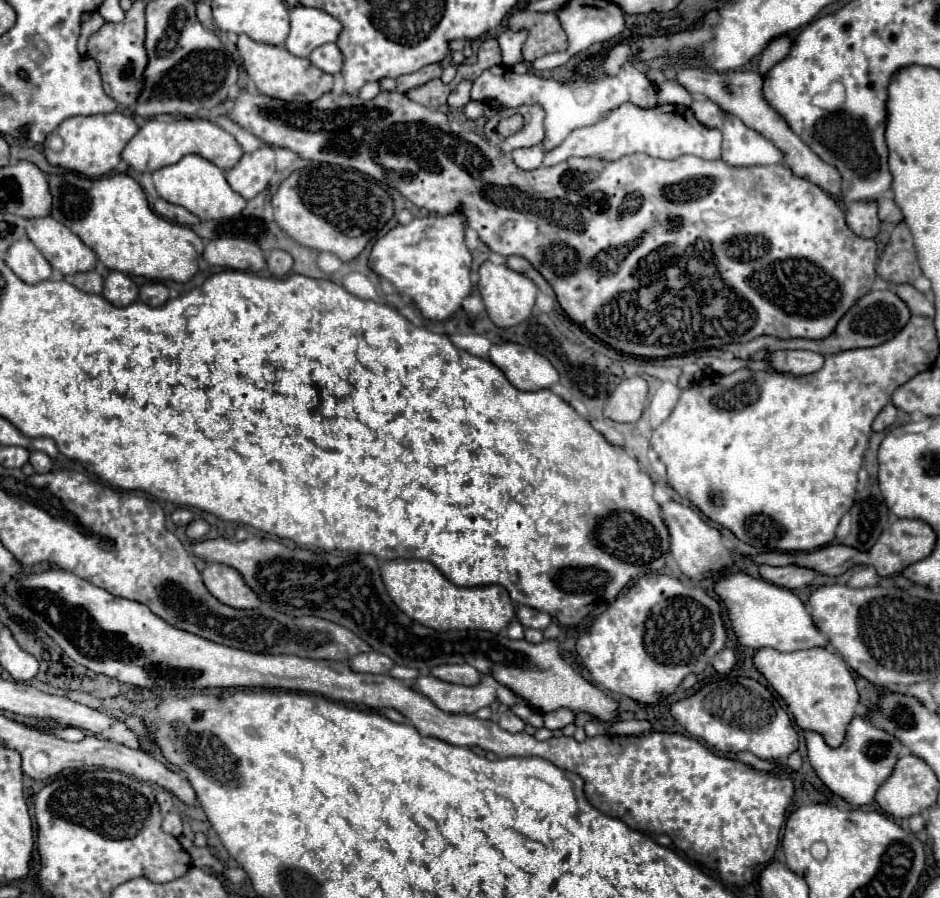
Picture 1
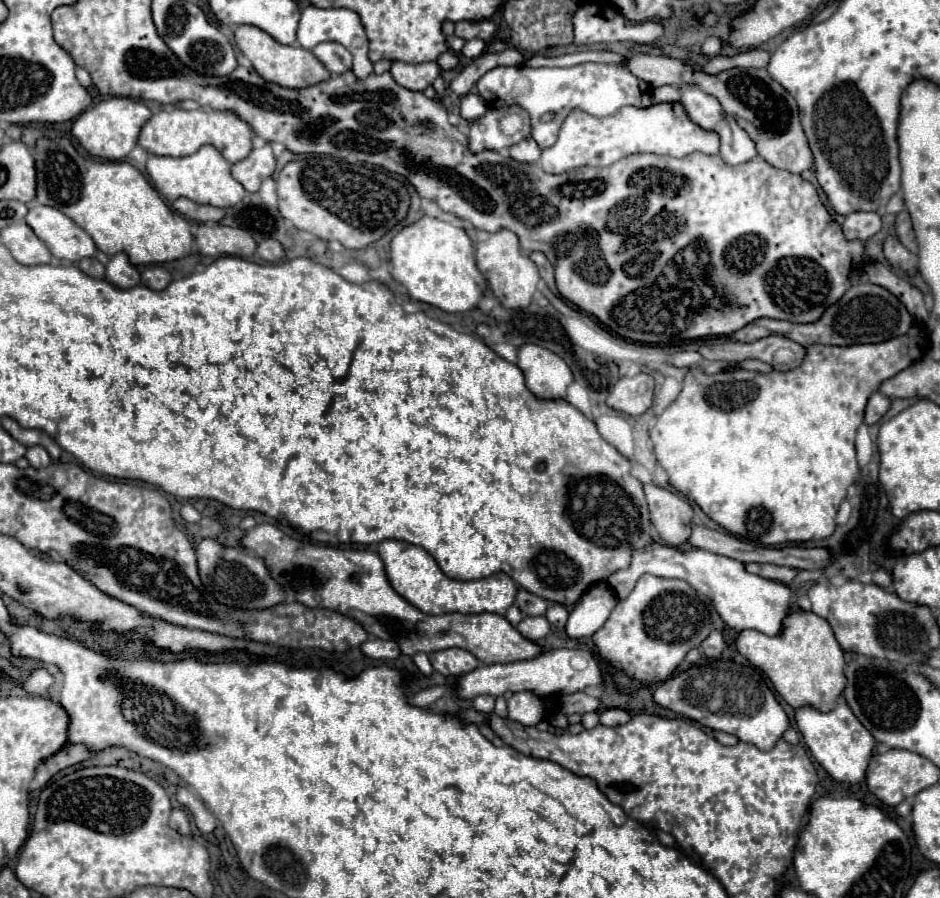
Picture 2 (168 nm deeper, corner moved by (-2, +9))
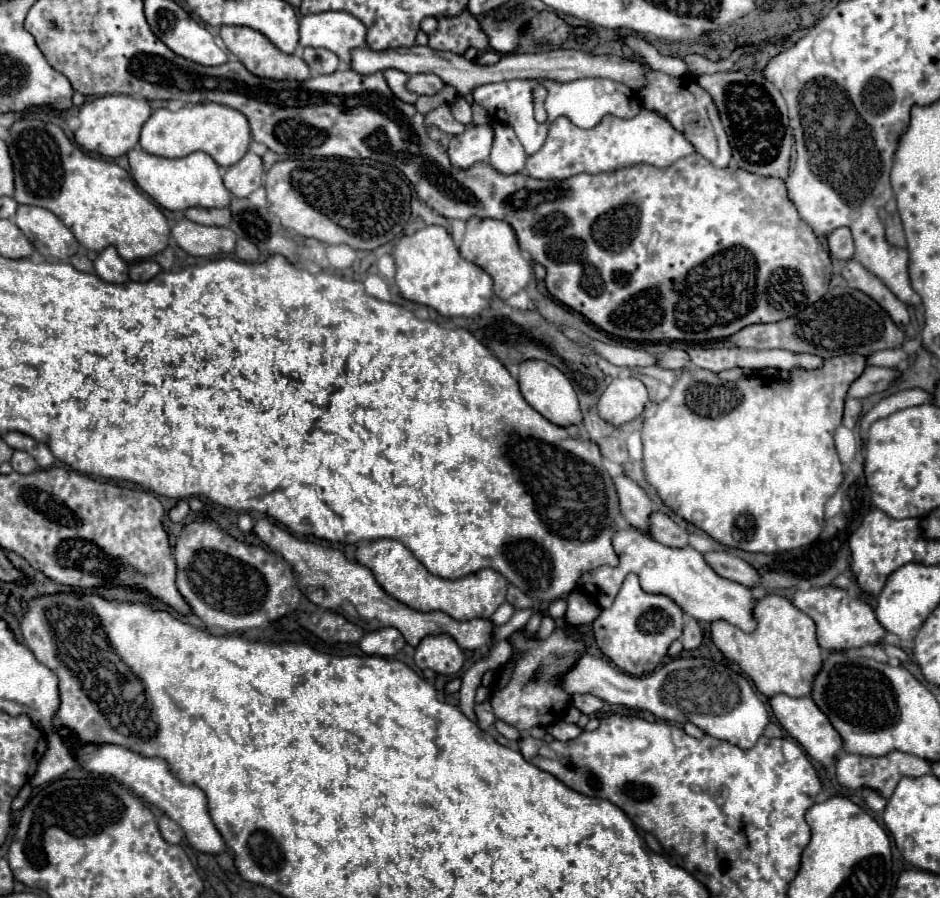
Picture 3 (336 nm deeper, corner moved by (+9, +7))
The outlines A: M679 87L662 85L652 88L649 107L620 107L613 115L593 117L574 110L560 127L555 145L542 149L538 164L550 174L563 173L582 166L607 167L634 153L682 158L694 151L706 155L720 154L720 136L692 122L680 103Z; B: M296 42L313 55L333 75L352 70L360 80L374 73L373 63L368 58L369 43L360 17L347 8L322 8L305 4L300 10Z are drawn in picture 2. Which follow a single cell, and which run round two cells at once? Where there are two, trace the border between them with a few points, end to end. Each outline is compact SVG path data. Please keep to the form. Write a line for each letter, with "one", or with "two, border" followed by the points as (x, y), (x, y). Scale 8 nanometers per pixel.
A: two, border (679, 102), (657, 102), (652, 104)
B: two, border (312, 50), (321, 41), (340, 42), (351, 55), (352, 69)

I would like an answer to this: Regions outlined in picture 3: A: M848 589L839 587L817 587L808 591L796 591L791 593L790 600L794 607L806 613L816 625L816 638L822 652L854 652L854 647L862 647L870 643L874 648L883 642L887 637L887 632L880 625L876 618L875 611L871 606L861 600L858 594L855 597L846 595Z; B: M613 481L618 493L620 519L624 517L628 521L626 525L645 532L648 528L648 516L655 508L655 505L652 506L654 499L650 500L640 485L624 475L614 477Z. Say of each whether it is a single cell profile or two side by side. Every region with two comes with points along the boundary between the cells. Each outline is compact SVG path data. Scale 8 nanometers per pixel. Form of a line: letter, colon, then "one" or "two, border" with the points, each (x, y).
A: one
B: one

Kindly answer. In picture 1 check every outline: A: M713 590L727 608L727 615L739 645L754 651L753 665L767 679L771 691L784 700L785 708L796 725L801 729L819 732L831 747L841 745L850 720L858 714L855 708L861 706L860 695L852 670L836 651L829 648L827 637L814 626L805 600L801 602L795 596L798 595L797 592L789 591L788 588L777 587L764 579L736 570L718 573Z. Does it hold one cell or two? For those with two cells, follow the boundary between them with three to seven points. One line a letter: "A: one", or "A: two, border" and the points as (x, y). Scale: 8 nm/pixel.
A: two, border (827, 646), (817, 645), (792, 651), (779, 651), (766, 646), (754, 651)

